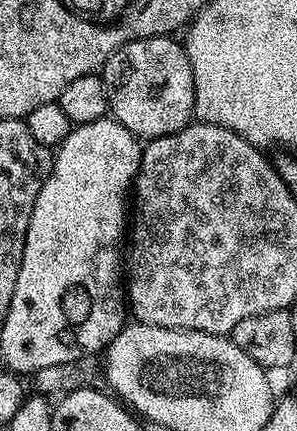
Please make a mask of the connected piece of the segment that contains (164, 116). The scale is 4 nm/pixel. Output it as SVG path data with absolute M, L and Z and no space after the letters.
M173 37L145 38L124 44L100 73L114 121L124 124L139 140L180 132L194 118L194 73L190 54Z

